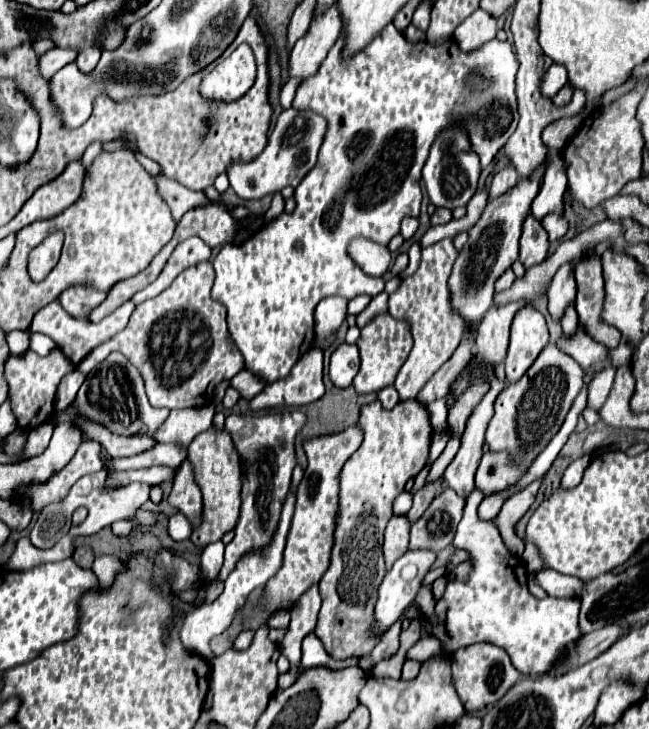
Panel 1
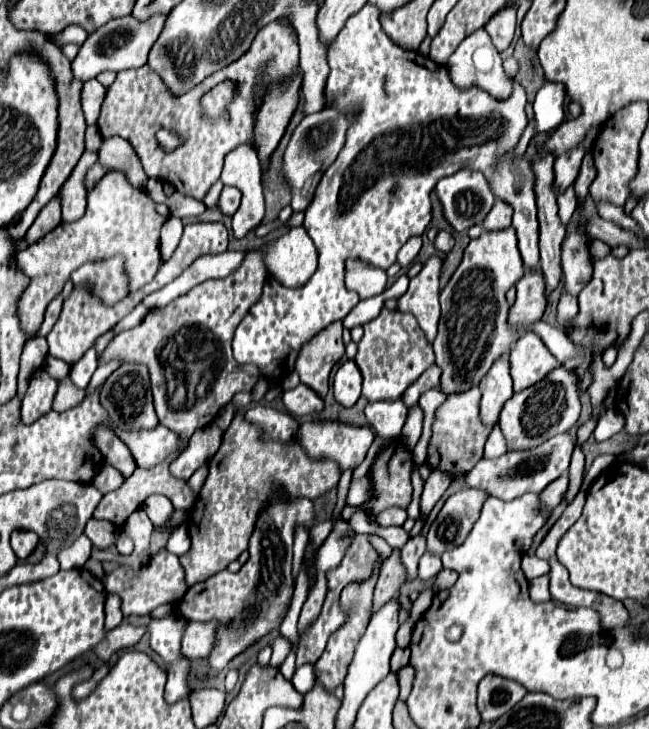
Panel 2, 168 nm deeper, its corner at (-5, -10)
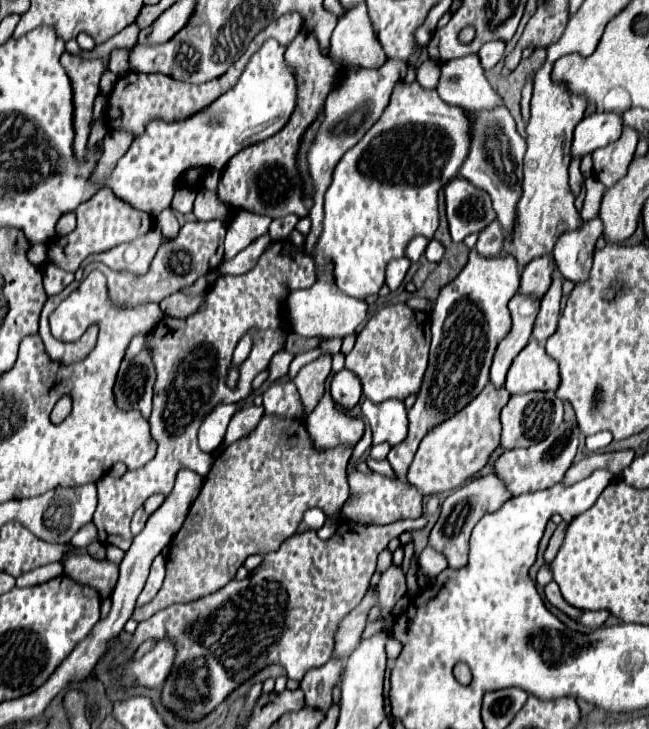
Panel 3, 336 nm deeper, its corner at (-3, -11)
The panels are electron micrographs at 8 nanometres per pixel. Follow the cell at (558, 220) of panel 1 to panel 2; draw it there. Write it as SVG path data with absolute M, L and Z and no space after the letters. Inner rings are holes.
M569 187L565 193L561 193L561 195L557 197L557 205L559 205L559 219L561 219L563 225L567 225L569 219L571 219L571 215L573 215L575 209L577 209L573 187Z

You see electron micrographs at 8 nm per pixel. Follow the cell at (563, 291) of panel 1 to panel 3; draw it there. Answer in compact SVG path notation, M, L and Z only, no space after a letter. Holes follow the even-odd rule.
M593 218L585 222L581 228L559 236L553 250L553 258L557 262L559 272L567 280L579 284L589 278L593 264L593 248L601 232L603 232L601 220Z

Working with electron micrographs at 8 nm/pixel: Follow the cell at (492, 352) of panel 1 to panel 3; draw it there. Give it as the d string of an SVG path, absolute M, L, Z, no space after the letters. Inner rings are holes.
M541 256L531 260L521 274L519 292L531 294L531 296L545 296L553 280L553 270L555 270L555 264L551 256Z

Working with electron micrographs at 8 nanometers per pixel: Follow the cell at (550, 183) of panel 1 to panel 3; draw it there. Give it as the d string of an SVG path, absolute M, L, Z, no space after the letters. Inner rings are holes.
M595 112L591 116L585 116L575 128L571 154L573 156L591 154L597 148L607 146L609 142L615 142L621 136L621 130L623 124L617 112Z

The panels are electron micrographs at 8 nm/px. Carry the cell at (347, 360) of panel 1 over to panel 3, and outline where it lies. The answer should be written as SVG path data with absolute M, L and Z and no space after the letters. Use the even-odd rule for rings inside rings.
M341 370L333 376L331 386L329 386L331 398L335 400L335 404L339 404L341 408L353 408L359 398L361 398L361 382L357 380L357 376L349 370Z

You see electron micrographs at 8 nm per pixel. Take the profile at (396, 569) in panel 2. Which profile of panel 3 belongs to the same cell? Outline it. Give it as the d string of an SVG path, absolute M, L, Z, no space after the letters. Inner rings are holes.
M367 592L365 600L361 600L361 604L341 620L335 632L335 650L333 650L335 658L347 658L353 652L353 648L357 648L365 628L367 612L375 606L375 602L377 602L377 592Z

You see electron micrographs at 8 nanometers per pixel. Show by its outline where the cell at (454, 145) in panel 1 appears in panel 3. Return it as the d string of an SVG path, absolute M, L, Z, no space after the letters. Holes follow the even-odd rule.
M455 178L445 186L447 220L453 242L463 242L469 234L479 234L497 216L491 206L491 196L465 180Z

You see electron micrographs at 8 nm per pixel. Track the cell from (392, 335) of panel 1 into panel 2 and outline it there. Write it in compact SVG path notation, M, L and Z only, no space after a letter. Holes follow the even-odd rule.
M381 309L379 317L363 325L365 335L359 341L355 357L357 367L363 375L363 397L369 401L395 401L401 399L403 391L435 361L431 345L423 339L421 353L421 327L413 315Z

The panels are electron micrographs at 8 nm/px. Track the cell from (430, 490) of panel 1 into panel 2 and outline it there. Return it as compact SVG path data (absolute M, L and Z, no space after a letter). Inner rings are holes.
M419 533L415 537L411 537L403 549L401 549L401 559L403 559L403 565L407 567L407 579L415 579L415 571L417 571L417 563L419 563L419 557L425 553L425 535Z

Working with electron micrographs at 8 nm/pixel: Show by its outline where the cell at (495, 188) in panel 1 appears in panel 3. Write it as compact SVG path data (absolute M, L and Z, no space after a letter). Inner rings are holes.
M497 220L493 224L489 224L489 228L485 228L485 232L479 234L479 240L477 240L477 254L483 256L483 258L495 258L499 256L501 248L503 248L503 230L501 226L497 224Z

